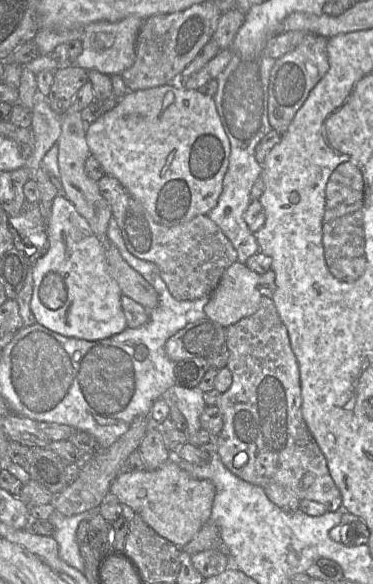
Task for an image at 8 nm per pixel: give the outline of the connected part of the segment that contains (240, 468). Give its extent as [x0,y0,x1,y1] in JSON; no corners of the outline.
[215,296,342,512]

